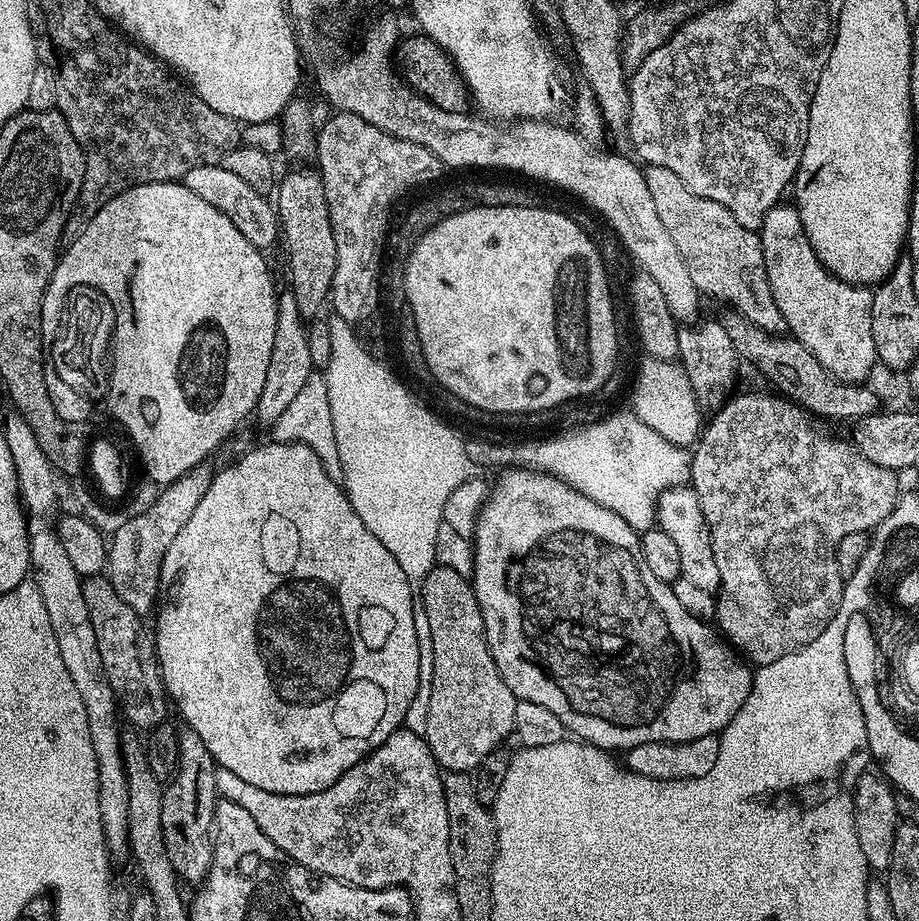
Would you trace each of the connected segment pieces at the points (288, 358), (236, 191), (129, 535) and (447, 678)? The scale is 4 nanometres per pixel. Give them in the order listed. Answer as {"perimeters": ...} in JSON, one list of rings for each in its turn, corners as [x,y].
{"perimeters":[[[[290,290],[279,293],[278,330],[274,334],[274,350],[270,354],[270,370],[266,370],[266,383],[262,385],[262,394],[256,403],[255,419],[268,426],[275,425],[278,414],[298,398],[302,386],[314,371],[310,358],[310,342],[306,320],[300,316],[294,294]]],[[[221,164],[194,166],[194,170],[184,175],[182,183],[194,190],[198,198],[210,202],[214,210],[222,210],[222,214],[226,214],[226,218],[230,218],[230,222],[234,222],[234,226],[238,226],[238,230],[242,230],[242,234],[246,234],[246,238],[250,238],[250,242],[254,242],[256,248],[268,250],[276,239],[281,239],[281,222],[273,201],[258,194],[254,186],[250,186],[243,178],[238,178],[238,174],[234,174],[233,171],[226,170]]],[[[205,462],[194,466],[182,478],[173,484],[167,485],[163,490],[157,491],[154,502],[142,510],[134,518],[130,518],[117,531],[111,533],[108,544],[108,563],[106,565],[106,578],[114,586],[118,598],[130,606],[142,618],[157,607],[160,595],[160,575],[162,574],[162,558],[166,550],[170,550],[170,542],[174,542],[178,530],[186,526],[186,522],[202,502],[206,490],[210,490],[210,482],[214,475],[211,463]]],[[[439,566],[432,568],[418,585],[418,600],[422,605],[422,619],[430,622],[430,642],[434,642],[434,682],[426,694],[428,713],[424,716],[422,732],[441,769],[471,773],[479,769],[486,754],[501,747],[505,743],[504,739],[513,735],[517,698],[510,686],[502,682],[498,666],[494,666],[494,658],[484,633],[482,610],[478,610],[478,598],[469,577],[458,574],[458,570]]]]}

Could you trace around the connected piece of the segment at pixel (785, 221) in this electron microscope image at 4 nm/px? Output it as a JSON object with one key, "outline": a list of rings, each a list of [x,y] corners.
{"outline":[[[781,202],[773,206],[769,212],[764,215],[762,226],[758,229],[758,235],[762,242],[762,250],[764,251],[764,265],[766,266],[766,278],[770,282],[770,290],[774,303],[777,304],[778,310],[784,319],[784,327],[798,342],[802,342],[802,346],[806,346],[810,350],[810,354],[814,354],[814,358],[818,358],[818,362],[822,362],[822,366],[826,366],[826,370],[835,377],[847,384],[863,384],[869,378],[872,367],[877,367],[876,347],[874,346],[874,330],[872,329],[872,293],[871,287],[862,284],[847,284],[845,280],[840,280],[835,276],[827,266],[818,258],[818,254],[814,254],[814,246],[810,246],[810,238],[806,238],[806,230],[804,223],[800,217],[800,211],[791,203]]]}

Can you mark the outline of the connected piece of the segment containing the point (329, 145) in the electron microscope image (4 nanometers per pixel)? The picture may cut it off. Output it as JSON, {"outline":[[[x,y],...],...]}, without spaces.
{"outline":[[[336,112],[321,128],[319,125],[314,164],[325,186],[330,225],[337,246],[330,308],[332,306],[335,315],[356,326],[367,321],[371,317],[368,315],[376,312],[380,303],[374,290],[376,262],[386,252],[386,237],[390,232],[388,215],[392,212],[392,204],[394,208],[408,192],[407,188],[428,184],[445,175],[446,169],[434,153],[426,150],[426,146],[392,136],[378,126],[370,126],[370,122],[358,118],[358,114],[349,112]]]}

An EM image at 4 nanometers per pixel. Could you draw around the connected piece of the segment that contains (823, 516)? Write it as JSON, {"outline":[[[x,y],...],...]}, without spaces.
{"outline":[[[744,392],[723,403],[712,421],[707,421],[701,431],[699,440],[691,449],[692,478],[690,487],[698,494],[698,506],[702,506],[702,514],[706,518],[706,526],[710,530],[710,542],[714,550],[714,562],[718,562],[718,578],[720,586],[716,599],[715,623],[729,644],[747,658],[753,665],[769,664],[802,646],[806,646],[836,616],[844,597],[845,577],[838,570],[836,547],[846,534],[855,532],[871,533],[880,522],[896,509],[896,501],[902,495],[902,487],[896,481],[897,473],[890,468],[883,468],[865,458],[863,452],[856,451],[847,439],[835,440],[832,436],[823,436],[810,419],[809,413],[799,405],[781,395],[767,396],[764,392]]]}

